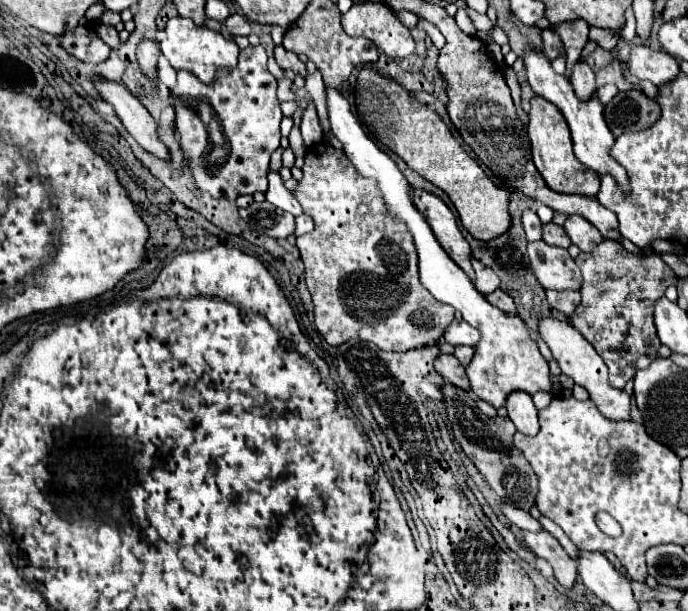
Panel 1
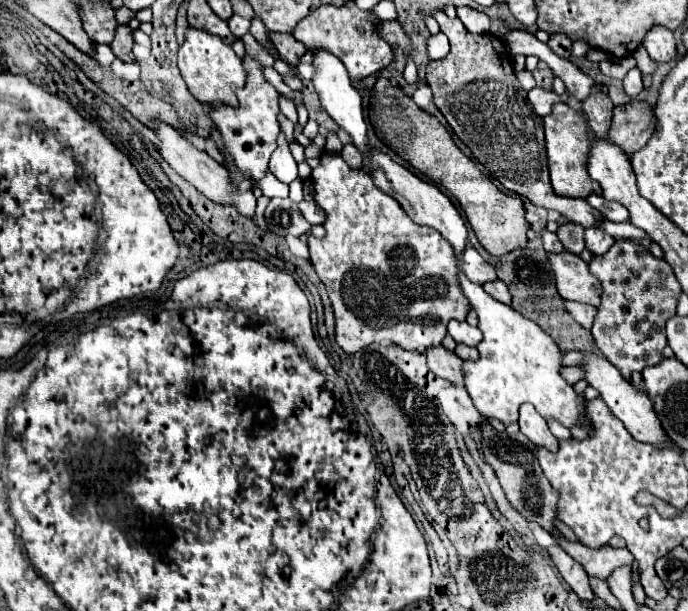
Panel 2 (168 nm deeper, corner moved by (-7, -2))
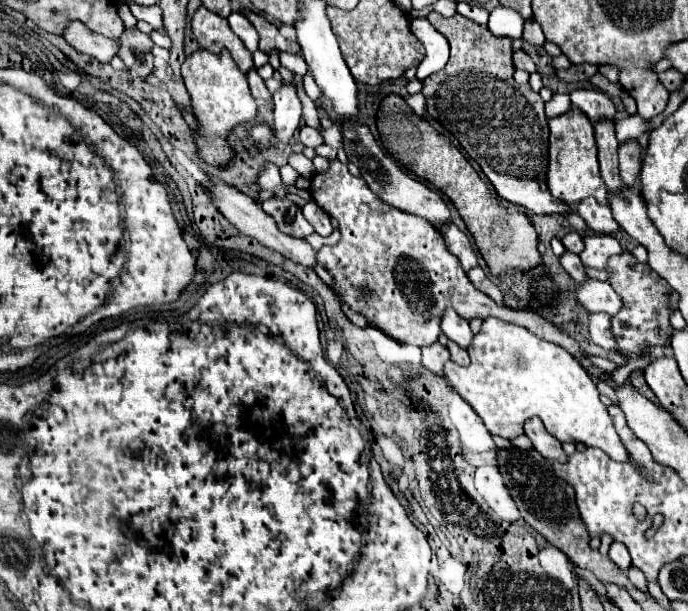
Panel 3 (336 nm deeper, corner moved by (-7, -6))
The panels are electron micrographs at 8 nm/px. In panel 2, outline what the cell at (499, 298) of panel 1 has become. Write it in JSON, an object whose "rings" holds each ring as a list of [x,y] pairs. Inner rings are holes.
{"rings":[[[494,280],[492,284],[482,284],[482,288],[502,304],[510,304],[510,292],[502,280]]]}

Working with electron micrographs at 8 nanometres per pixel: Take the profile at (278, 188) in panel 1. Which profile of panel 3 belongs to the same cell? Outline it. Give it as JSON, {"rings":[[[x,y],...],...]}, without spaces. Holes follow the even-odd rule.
{"rings":[[[294,80],[290,84],[284,84],[274,94],[274,136],[282,144],[288,144],[292,134],[298,130],[302,118],[302,104],[296,96]]]}

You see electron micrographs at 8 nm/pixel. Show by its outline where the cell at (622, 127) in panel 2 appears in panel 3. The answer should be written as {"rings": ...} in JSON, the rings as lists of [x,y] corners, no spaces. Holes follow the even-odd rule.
{"rings":[[[626,140],[618,148],[618,160],[620,160],[620,178],[624,184],[636,186],[638,174],[640,174],[640,162],[642,162],[642,148],[638,140]]]}

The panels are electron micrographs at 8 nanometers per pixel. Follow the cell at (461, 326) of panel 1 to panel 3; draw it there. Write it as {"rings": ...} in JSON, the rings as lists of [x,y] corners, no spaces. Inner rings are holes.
{"rings":[[[452,310],[444,312],[444,316],[442,316],[442,332],[444,332],[452,342],[456,342],[456,344],[462,346],[462,348],[468,348],[468,346],[472,344],[472,338],[474,338],[474,334],[472,334],[468,322],[466,322],[464,318],[460,318],[460,316],[458,316],[456,312],[452,312]]]}

